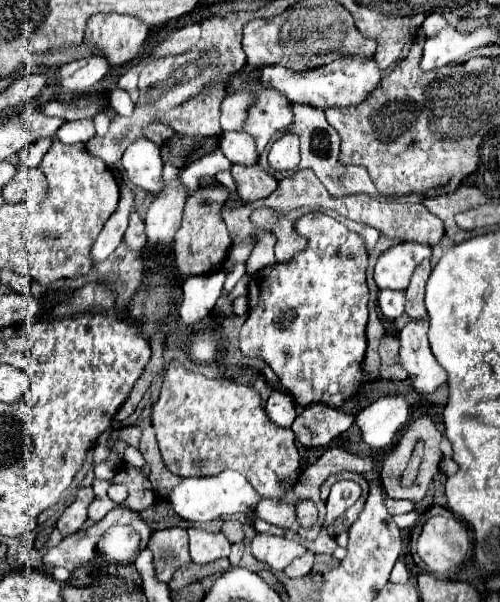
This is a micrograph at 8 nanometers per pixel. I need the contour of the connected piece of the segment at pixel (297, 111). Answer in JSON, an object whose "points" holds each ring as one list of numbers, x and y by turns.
{"points":[[294,104,292,132,300,138,302,160,300,160,298,168,310,168,310,170,314,170,314,174,318,176,318,180,326,186,326,190,332,196,348,196,348,194,362,192,362,194,372,194,372,196,380,198,380,194,374,190,374,184,370,180,370,174,364,168,360,168,360,166,342,166,338,162,338,134,326,122,322,110,316,110,312,106]]}

